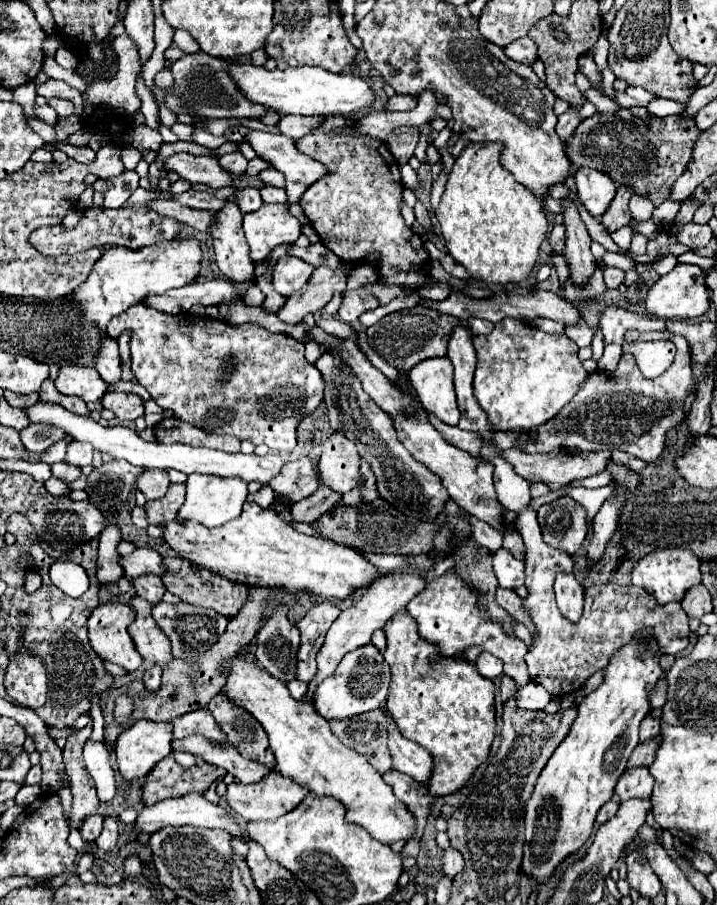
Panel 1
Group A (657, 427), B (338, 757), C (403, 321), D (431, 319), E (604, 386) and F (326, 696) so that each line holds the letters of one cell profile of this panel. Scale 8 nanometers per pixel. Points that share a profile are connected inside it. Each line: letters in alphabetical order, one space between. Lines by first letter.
A E
B
C D
F

